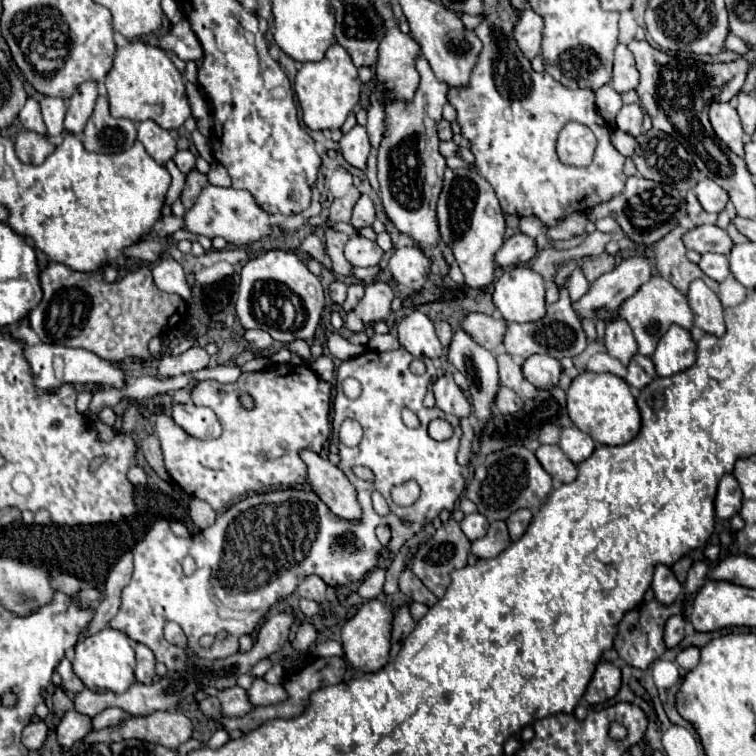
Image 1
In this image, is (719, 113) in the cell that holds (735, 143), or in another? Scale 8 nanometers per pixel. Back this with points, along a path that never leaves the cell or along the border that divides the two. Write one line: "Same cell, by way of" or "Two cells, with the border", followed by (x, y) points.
Same cell, by way of (730, 126)

